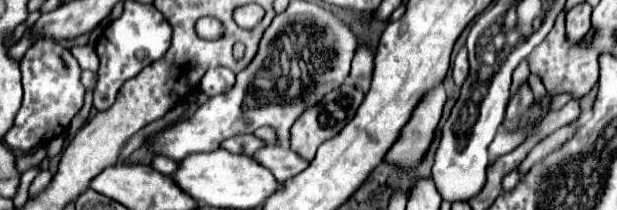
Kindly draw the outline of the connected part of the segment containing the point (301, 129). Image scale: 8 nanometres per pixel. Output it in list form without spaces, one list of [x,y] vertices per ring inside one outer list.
[[[344,81],[340,87],[332,89],[328,95],[324,95],[324,99],[320,103],[316,103],[314,107],[308,107],[292,125],[292,151],[298,153],[302,159],[312,161],[316,155],[316,149],[320,147],[320,143],[324,143],[326,139],[332,139],[334,135],[338,135],[338,131],[352,119],[352,115],[356,113],[356,109],[360,107],[364,99],[364,93],[350,81]]]

